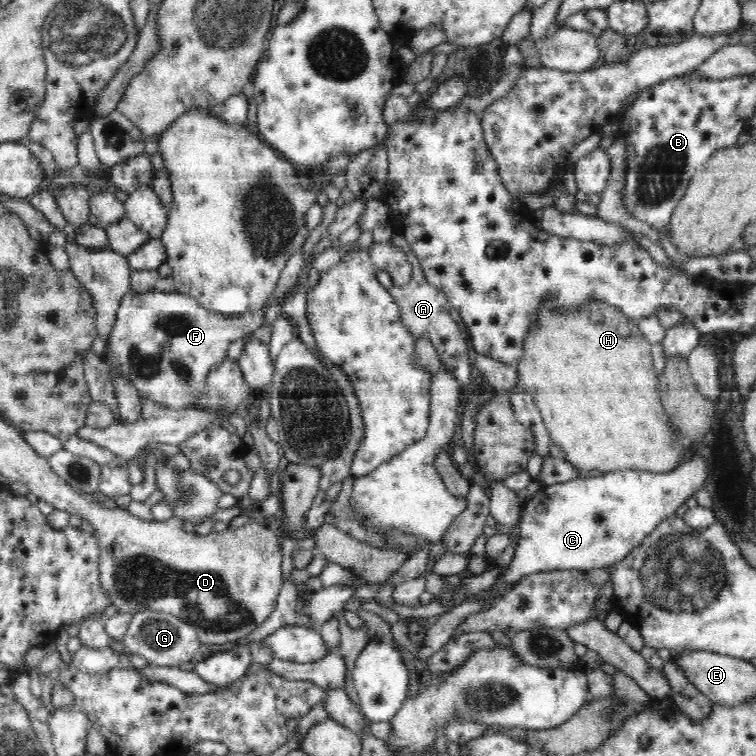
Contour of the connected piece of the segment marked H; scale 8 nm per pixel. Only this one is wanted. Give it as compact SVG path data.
M554 295L545 297L543 303L535 310L535 323L525 334L524 344L521 345L522 354L517 363L517 375L519 385L530 394L535 405L539 408L553 446L558 446L560 454L566 456L566 459L582 472L589 472L594 469L603 473L616 471L664 473L675 471L680 456L672 448L671 428L660 404L659 378L656 374L657 370L652 356L652 344L644 338L637 322L626 316L615 305L606 304L603 301L589 301L588 304L578 305L575 309L564 309L552 300L554 300Z

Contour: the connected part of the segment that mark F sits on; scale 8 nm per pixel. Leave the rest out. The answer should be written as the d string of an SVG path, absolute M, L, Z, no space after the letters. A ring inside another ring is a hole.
M304 248L287 260L271 300L264 307L242 315L217 314L206 310L196 299L178 291L126 293L120 300L116 320L105 342L104 361L107 371L119 372L121 377L137 388L141 398L149 398L166 408L190 408L204 389L208 372L227 358L230 344L262 326L272 304L282 302L306 264Z

